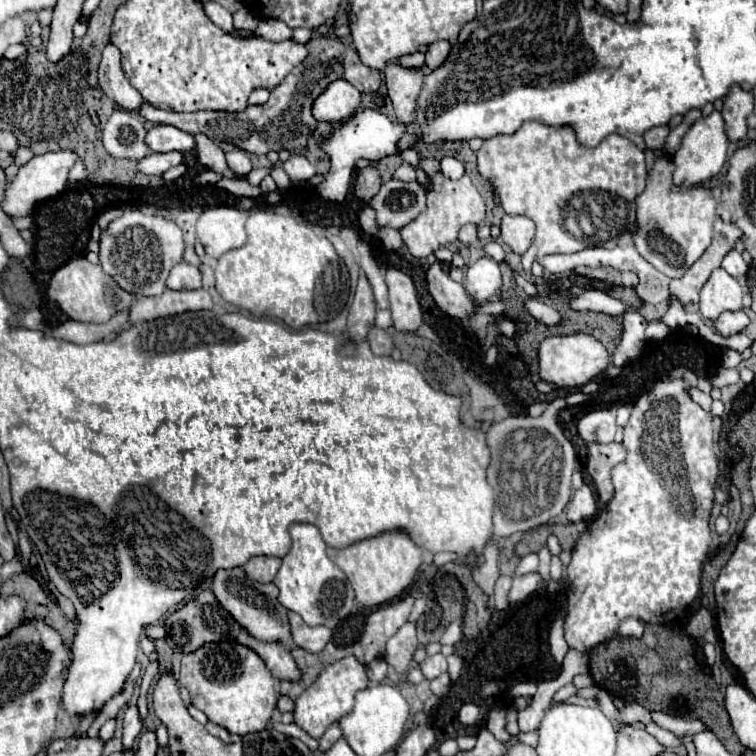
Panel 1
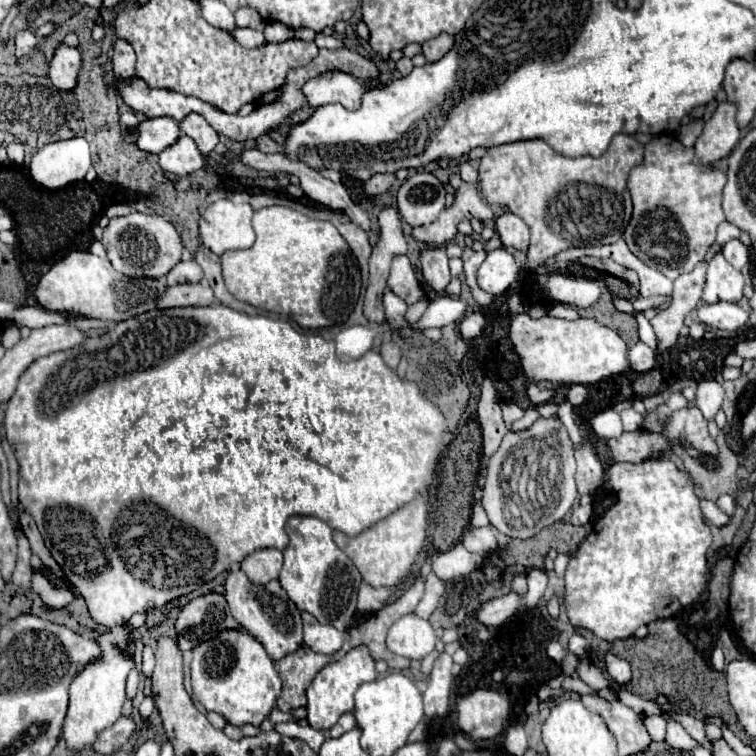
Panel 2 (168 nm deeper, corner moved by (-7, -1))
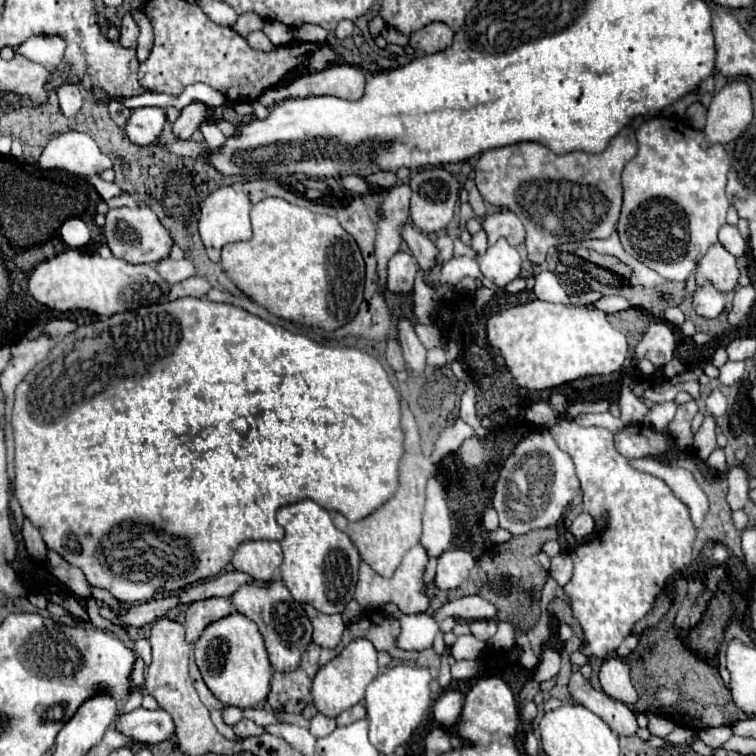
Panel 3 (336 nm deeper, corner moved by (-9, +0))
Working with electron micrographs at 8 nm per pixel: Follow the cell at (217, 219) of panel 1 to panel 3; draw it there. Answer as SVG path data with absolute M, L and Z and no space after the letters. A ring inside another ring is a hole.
M219 187L201 205L199 235L205 247L221 249L227 243L249 241L251 201L237 187Z

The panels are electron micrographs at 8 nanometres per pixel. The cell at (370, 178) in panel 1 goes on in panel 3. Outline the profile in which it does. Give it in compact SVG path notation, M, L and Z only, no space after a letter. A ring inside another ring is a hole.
M377 171L367 177L367 183L375 189L389 189L397 183L397 177L395 177L395 173L389 173L389 171Z

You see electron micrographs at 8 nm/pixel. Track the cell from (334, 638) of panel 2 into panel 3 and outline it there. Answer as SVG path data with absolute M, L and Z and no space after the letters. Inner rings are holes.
M311 603L305 605L305 611L313 623L313 643L317 643L321 647L329 647L329 649L335 647L341 641L341 635L345 629L341 615L339 613L335 613L335 615L321 613Z

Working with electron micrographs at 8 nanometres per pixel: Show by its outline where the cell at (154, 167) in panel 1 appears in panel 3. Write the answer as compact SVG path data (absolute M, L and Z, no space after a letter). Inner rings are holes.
M193 101L187 107L183 107L181 109L181 115L173 123L173 133L177 137L181 137L181 139L189 139L193 135L193 131L205 119L205 109L215 109L215 107L209 107L209 105L201 103L201 101Z

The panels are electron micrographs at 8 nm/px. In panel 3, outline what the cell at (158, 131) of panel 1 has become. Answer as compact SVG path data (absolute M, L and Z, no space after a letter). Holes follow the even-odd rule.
M139 107L131 109L131 117L125 123L125 133L133 143L153 145L165 125L165 109L161 107Z

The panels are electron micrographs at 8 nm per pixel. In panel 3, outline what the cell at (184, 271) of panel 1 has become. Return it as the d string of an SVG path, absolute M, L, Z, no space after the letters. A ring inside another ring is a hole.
M171 257L167 259L161 259L155 263L155 269L157 273L167 281L167 283L179 283L179 281L185 281L189 277L195 275L195 267L191 261L187 259L179 259L179 261L173 261Z

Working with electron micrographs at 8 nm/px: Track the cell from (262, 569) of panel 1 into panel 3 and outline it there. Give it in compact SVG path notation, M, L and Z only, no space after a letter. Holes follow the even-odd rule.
M243 541L235 555L233 567L259 581L273 581L277 577L283 553L279 541Z

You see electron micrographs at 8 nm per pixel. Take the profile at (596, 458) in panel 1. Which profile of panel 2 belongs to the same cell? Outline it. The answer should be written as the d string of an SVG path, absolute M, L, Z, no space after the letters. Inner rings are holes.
M647 430L625 432L619 438L607 442L611 450L611 462L643 462L653 452L669 450L669 442L663 436L655 436Z

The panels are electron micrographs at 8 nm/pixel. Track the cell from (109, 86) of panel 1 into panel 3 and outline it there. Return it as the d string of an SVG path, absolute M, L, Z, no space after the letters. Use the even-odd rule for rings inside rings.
M131 13L123 15L123 23L121 23L121 45L123 47L137 47L137 35L139 35L139 25L135 23Z

